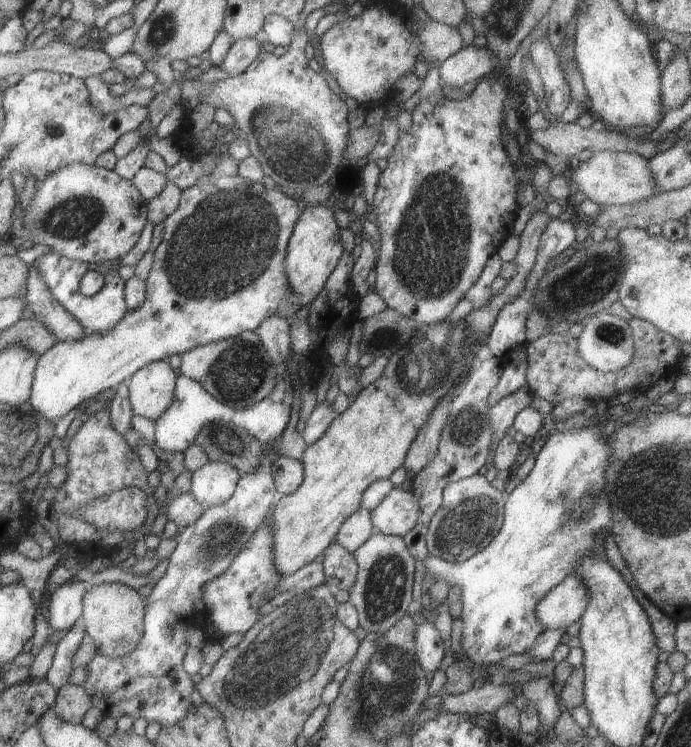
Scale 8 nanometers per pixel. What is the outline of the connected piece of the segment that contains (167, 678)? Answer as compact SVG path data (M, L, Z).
M279 438L269 444L261 443L263 455L259 458L259 466L251 474L240 475L229 500L207 507L193 524L180 529L169 564L146 597L143 634L137 646L123 658L95 654L83 666L87 668L87 674L81 686L92 706L104 716L143 718L148 723L157 722L160 728L169 728L185 718L192 705L190 695L194 688L181 660L188 647L186 630L195 618L195 612L191 612L193 600L201 596L205 582L227 570L233 556L237 556L253 536L253 530L259 528L265 514L272 510L277 493L272 479L272 464L280 457L275 450L277 440Z

